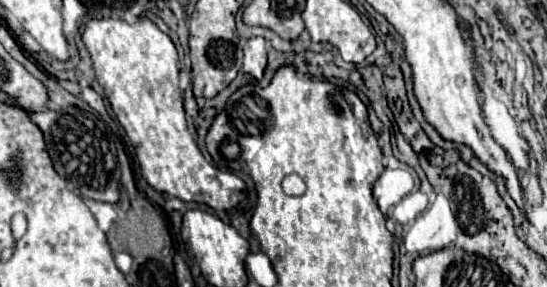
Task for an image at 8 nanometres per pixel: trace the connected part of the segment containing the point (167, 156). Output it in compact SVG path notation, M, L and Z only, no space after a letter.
M103 18L103 19L91 19L87 24L85 24L85 30L83 30L83 42L93 58L93 70L95 70L95 76L97 76L97 82L101 84L101 88L105 90L105 96L117 116L117 120L121 122L126 136L131 144L135 146L137 150L137 158L139 158L139 164L141 164L141 172L145 176L145 180L157 190L157 192L165 192L169 196L175 196L179 200L185 200L185 202L199 202L199 204L207 204L211 206L214 210L230 210L233 206L237 206L241 202L241 196L245 192L246 185L242 179L236 176L230 171L223 171L219 175L219 168L216 167L213 163L208 162L203 158L199 146L195 144L189 128L187 128L187 120L185 120L185 112L183 112L183 94L181 94L181 88L179 88L179 66L177 66L177 50L175 50L175 44L171 42L171 38L167 34L163 34L149 18L139 18L135 24L127 24L123 18Z

